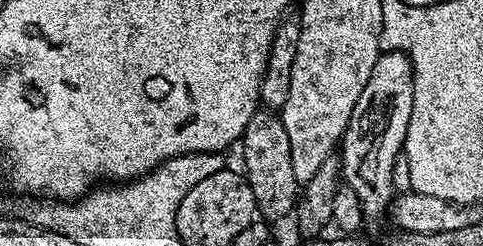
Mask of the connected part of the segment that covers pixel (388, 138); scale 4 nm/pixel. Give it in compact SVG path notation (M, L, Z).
M383 52L377 58L377 66L373 66L373 74L369 74L369 82L365 82L365 90L361 90L361 98L357 98L357 106L353 106L353 114L349 118L349 126L345 130L341 141L341 176L342 179L351 187L353 194L357 194L357 198L363 207L364 217L379 216L388 211L393 203L393 166L394 159L399 153L403 152L403 140L407 137L407 127L409 126L409 114L413 114L413 66L409 62L409 58L403 52Z

